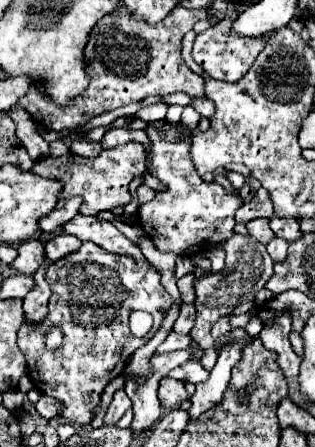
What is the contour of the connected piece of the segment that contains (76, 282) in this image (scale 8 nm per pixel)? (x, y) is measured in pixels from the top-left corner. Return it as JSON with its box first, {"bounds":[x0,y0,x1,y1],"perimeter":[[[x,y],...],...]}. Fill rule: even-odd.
{"bounds":[19,242,173,424],"perimeter":[[[89,242],[53,262],[47,272],[47,284],[51,286],[49,314],[39,324],[25,322],[19,328],[19,348],[25,354],[27,372],[35,388],[65,404],[63,418],[75,424],[89,424],[101,392],[125,370],[129,356],[155,336],[173,298],[163,288],[155,268],[137,264],[127,256],[109,254]],[[133,310],[145,310],[153,316],[153,330],[145,338],[135,338],[129,332],[129,314]],[[51,326],[59,326],[65,334],[57,350],[47,350],[43,344],[45,328]]]}

